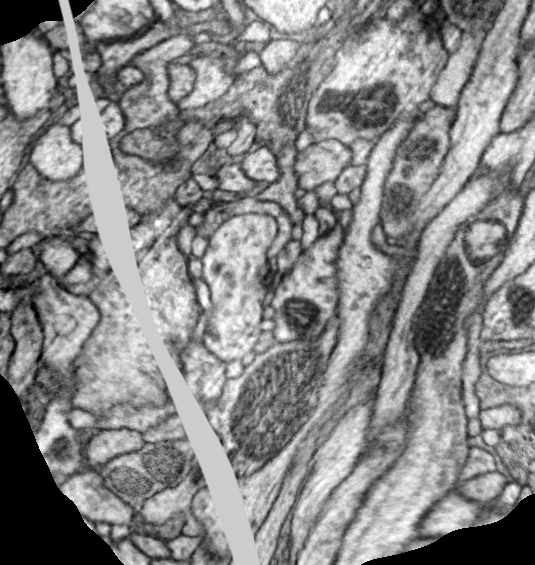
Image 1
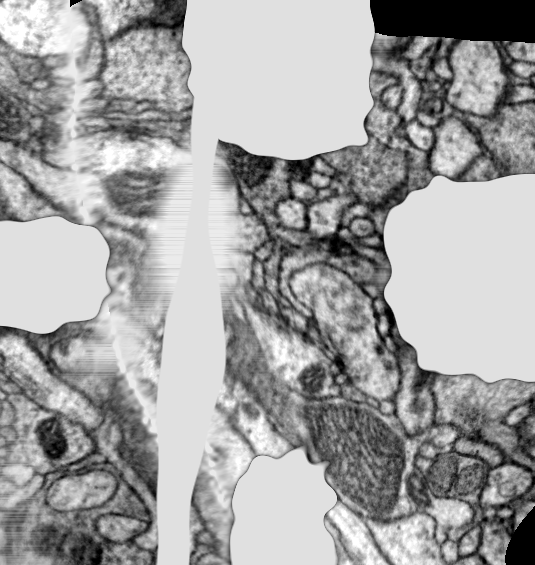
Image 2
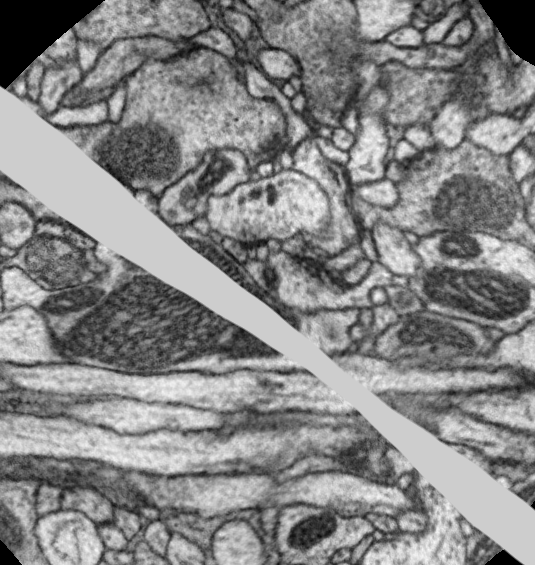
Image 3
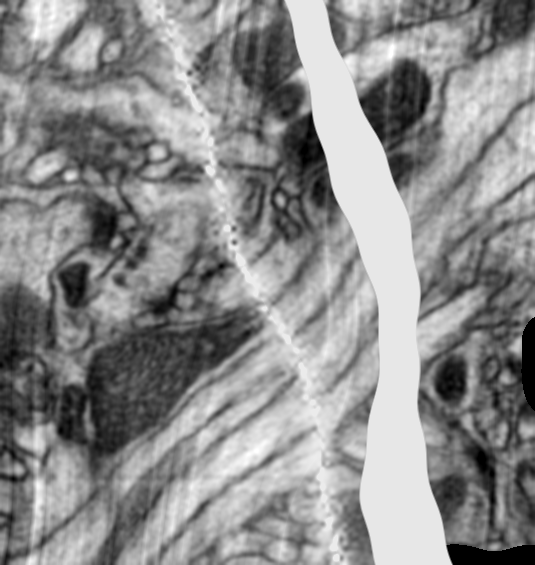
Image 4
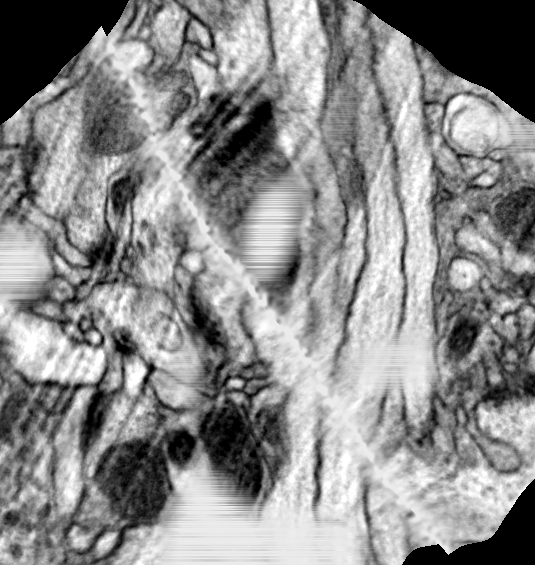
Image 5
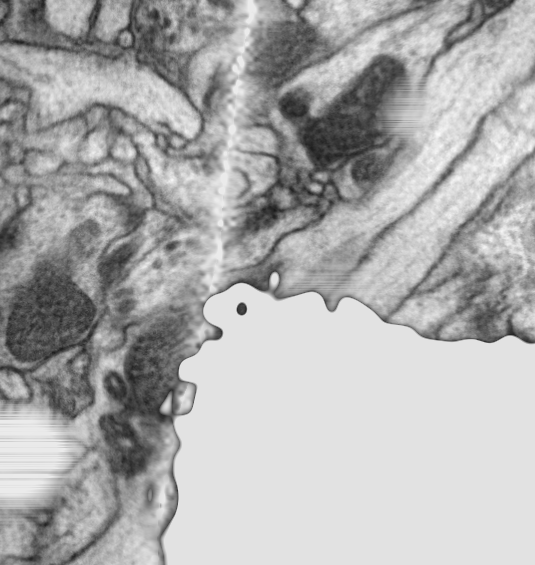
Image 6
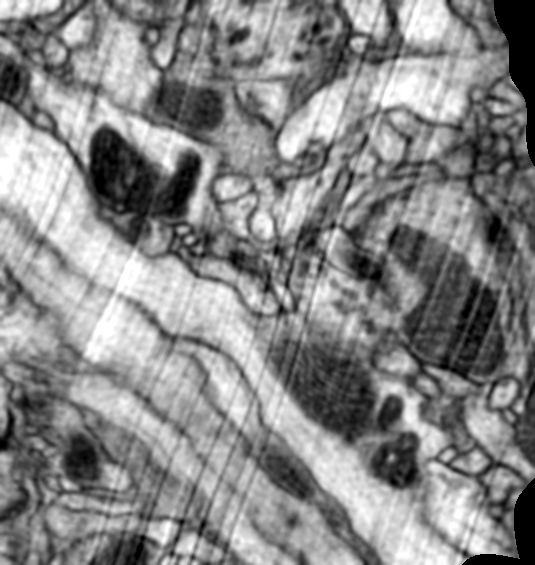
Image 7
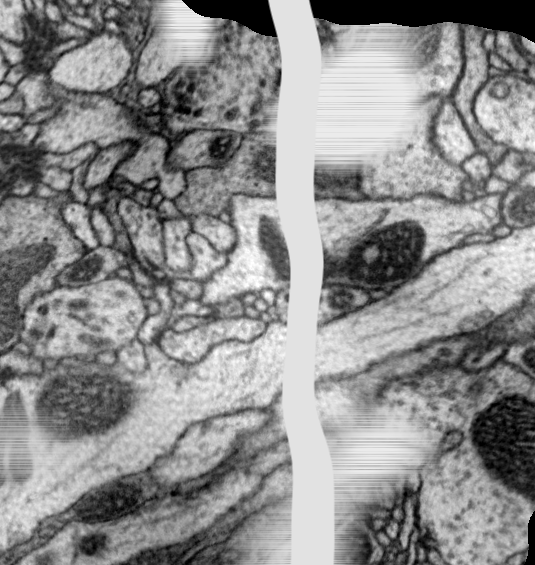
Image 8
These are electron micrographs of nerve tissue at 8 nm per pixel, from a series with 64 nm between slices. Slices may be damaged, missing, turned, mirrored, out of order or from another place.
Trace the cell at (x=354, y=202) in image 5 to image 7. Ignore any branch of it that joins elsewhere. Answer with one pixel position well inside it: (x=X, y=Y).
(x=227, y=389)

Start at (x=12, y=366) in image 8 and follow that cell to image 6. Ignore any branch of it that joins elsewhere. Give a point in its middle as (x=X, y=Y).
(x=106, y=336)

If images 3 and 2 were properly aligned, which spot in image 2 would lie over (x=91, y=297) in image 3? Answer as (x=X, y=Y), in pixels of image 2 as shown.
(x=410, y=477)

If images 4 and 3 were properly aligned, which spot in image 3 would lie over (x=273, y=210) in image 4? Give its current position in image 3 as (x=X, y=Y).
(x=364, y=295)

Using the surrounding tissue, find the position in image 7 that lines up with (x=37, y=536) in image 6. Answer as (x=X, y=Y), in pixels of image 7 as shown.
(x=500, y=529)

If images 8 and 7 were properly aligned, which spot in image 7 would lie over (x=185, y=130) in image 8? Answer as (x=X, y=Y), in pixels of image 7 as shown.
(x=300, y=80)

